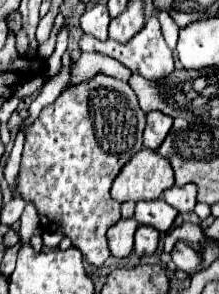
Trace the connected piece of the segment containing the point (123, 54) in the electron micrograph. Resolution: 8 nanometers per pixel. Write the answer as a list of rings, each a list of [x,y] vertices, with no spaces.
[[[151,16],[149,22],[145,24],[145,28],[139,34],[135,34],[127,44],[119,44],[115,40],[101,42],[101,40],[97,40],[91,34],[83,34],[81,40],[79,40],[79,48],[81,48],[81,52],[101,52],[101,54],[109,54],[111,58],[115,58],[123,66],[127,66],[131,72],[137,72],[137,74],[141,74],[145,78],[165,78],[165,74],[171,74],[173,72],[173,52],[165,44],[163,34],[161,34],[159,20],[155,16]]]

